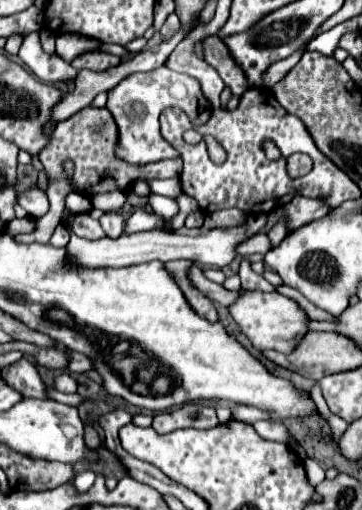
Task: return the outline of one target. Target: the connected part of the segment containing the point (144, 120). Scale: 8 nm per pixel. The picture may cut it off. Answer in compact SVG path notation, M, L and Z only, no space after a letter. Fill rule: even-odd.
M167 65L149 73L133 73L109 91L107 109L111 109L119 127L117 155L121 159L133 165L143 165L143 163L155 163L155 161L179 155L161 137L161 131L159 131L159 115L167 107L177 107L185 111L191 123L195 125L203 125L209 119L209 111L211 111L209 101L203 97L199 83L189 75L167 69Z

